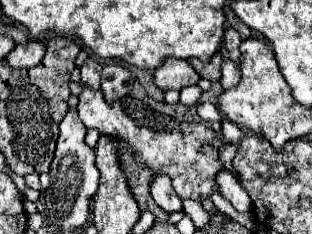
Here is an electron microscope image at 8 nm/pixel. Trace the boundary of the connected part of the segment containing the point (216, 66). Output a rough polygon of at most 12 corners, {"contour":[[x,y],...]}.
{"contour":[[224,56],[208,64],[200,60],[190,60],[194,70],[210,82],[218,82],[222,78]]}

